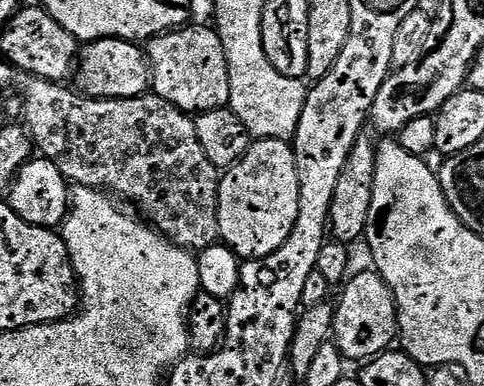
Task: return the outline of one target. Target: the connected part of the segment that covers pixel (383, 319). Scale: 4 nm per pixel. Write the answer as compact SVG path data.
M378 271L359 272L342 285L343 297L337 301L333 340L351 360L366 361L378 356L396 343L399 335L399 307L395 304L395 294L384 282Z

